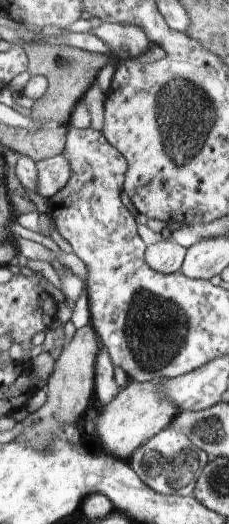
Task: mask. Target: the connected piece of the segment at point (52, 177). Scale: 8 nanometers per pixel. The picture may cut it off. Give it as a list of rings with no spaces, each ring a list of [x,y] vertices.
[[[61,154],[38,162],[39,187],[37,194],[50,198],[57,195],[71,179],[71,165]]]

